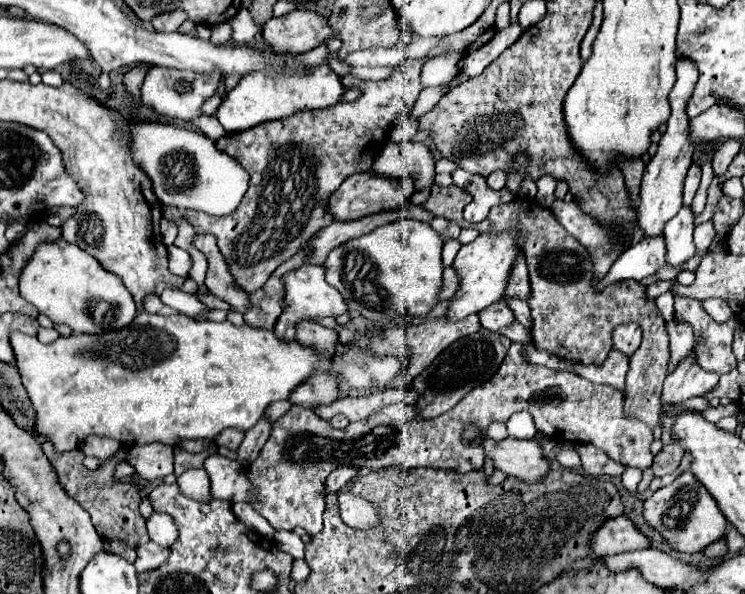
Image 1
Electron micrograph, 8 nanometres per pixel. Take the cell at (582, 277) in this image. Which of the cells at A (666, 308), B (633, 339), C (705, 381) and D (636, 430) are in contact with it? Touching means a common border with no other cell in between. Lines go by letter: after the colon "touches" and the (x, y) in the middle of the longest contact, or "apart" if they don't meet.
A: touches (659, 310)
B: touches (624, 323)
C: touches (662, 387)
D: touches (633, 418)

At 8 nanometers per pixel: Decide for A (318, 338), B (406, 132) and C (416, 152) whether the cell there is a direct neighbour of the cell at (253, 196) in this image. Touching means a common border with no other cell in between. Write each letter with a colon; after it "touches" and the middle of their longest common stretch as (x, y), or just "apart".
A: apart
B: touches (394, 124)
C: touches (376, 156)

